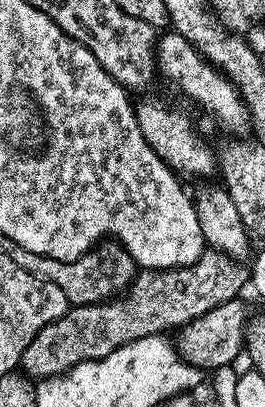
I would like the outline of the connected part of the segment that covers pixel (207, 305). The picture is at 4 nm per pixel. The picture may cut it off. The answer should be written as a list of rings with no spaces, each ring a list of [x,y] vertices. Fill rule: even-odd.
[[[204,249],[203,255],[192,266],[178,266],[172,270],[140,269],[130,287],[118,297],[88,306],[71,306],[56,322],[45,324],[25,348],[21,363],[22,373],[32,380],[55,378],[77,364],[101,360],[109,352],[117,352],[130,342],[154,334],[166,335],[180,326],[205,316],[213,308],[236,301],[249,282],[246,265],[238,266],[234,257],[220,250]]]

